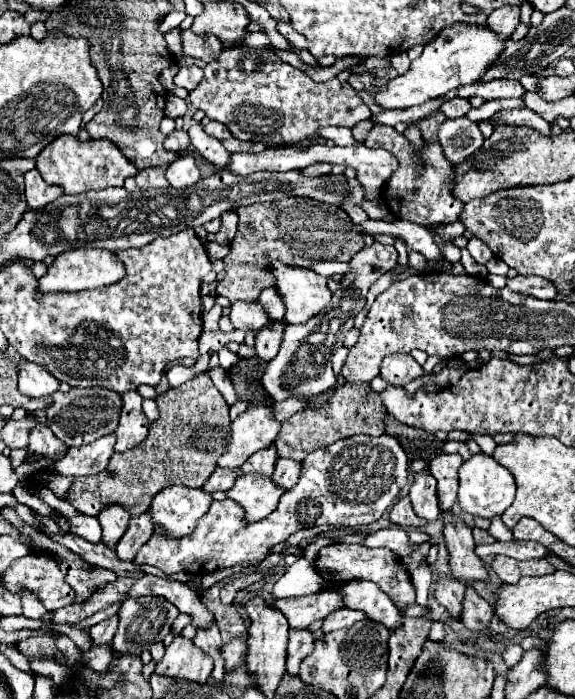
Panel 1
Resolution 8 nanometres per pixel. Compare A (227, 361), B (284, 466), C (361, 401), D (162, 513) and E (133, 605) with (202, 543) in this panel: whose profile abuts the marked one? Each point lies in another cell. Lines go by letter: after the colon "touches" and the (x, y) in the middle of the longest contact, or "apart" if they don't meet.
A: apart
B: touches (299, 478)
C: touches (343, 438)
D: touches (190, 532)
E: apart

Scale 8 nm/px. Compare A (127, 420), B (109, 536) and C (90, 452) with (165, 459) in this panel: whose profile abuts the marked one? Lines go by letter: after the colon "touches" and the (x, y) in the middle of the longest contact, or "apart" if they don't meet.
A: touches (138, 444)
B: touches (116, 504)
C: touches (98, 472)

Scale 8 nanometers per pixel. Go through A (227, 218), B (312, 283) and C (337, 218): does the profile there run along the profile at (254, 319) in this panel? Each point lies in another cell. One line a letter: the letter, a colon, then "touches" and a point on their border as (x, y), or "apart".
A: apart
B: apart
C: touches (244, 301)

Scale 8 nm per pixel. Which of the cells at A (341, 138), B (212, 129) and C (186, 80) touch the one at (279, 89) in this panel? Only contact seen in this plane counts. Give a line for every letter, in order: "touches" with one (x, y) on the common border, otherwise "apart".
A: touches (334, 125)
B: touches (224, 125)
C: touches (199, 81)

